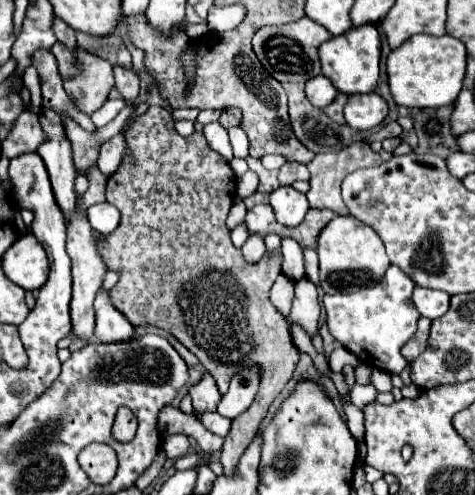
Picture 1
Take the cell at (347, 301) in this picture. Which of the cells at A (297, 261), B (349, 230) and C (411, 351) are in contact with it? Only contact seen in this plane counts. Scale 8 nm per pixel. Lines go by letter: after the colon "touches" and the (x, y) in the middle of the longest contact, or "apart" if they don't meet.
A: apart
B: touches (359, 288)
C: touches (407, 341)

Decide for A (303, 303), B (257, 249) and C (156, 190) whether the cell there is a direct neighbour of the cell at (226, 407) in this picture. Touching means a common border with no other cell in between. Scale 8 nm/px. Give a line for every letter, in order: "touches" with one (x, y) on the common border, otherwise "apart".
A: apart
B: apart
C: touches (257, 387)

